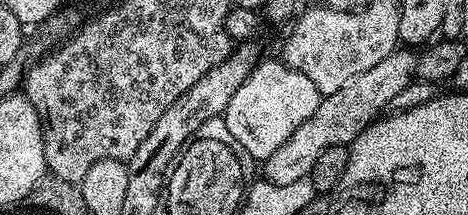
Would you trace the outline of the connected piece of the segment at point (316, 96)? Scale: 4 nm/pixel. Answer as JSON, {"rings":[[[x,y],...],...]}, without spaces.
{"rings":[[[261,59],[244,79],[242,86],[238,86],[234,98],[230,98],[222,121],[225,130],[233,136],[231,139],[241,149],[244,147],[257,162],[263,162],[269,160],[291,138],[294,130],[298,130],[298,126],[302,126],[302,122],[306,122],[314,110],[318,110],[321,99],[320,92],[314,82],[306,78],[306,74],[294,70],[283,59]]]}

